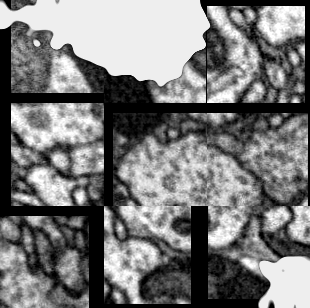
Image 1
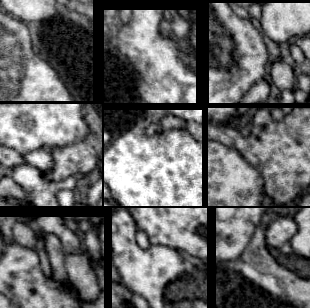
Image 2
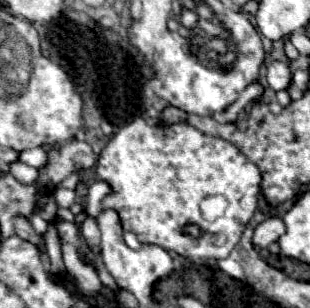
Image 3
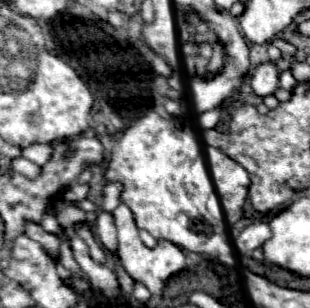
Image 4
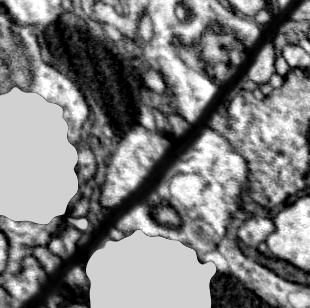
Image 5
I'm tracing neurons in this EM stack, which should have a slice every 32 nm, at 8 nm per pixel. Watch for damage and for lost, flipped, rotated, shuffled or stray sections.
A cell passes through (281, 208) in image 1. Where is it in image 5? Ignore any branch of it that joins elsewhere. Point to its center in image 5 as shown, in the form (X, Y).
(254, 231)

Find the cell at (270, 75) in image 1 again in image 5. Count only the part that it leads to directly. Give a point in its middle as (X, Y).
(262, 64)

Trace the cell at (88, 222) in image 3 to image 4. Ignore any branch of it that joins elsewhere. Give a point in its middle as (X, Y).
(104, 229)

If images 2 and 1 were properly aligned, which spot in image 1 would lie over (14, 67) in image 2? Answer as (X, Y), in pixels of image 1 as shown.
(35, 59)

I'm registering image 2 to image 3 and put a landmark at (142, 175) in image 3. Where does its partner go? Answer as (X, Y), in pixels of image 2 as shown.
(137, 182)

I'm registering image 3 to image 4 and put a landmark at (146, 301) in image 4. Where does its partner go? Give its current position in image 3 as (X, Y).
(129, 306)

